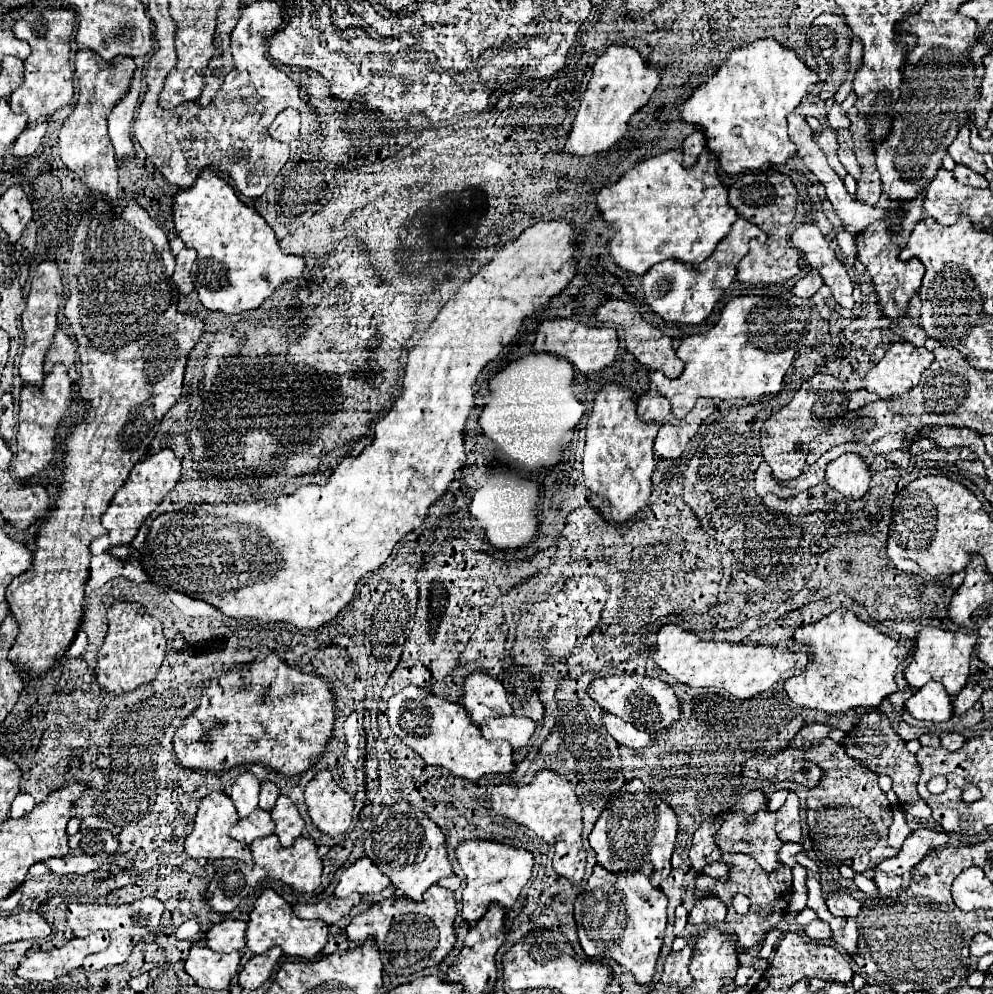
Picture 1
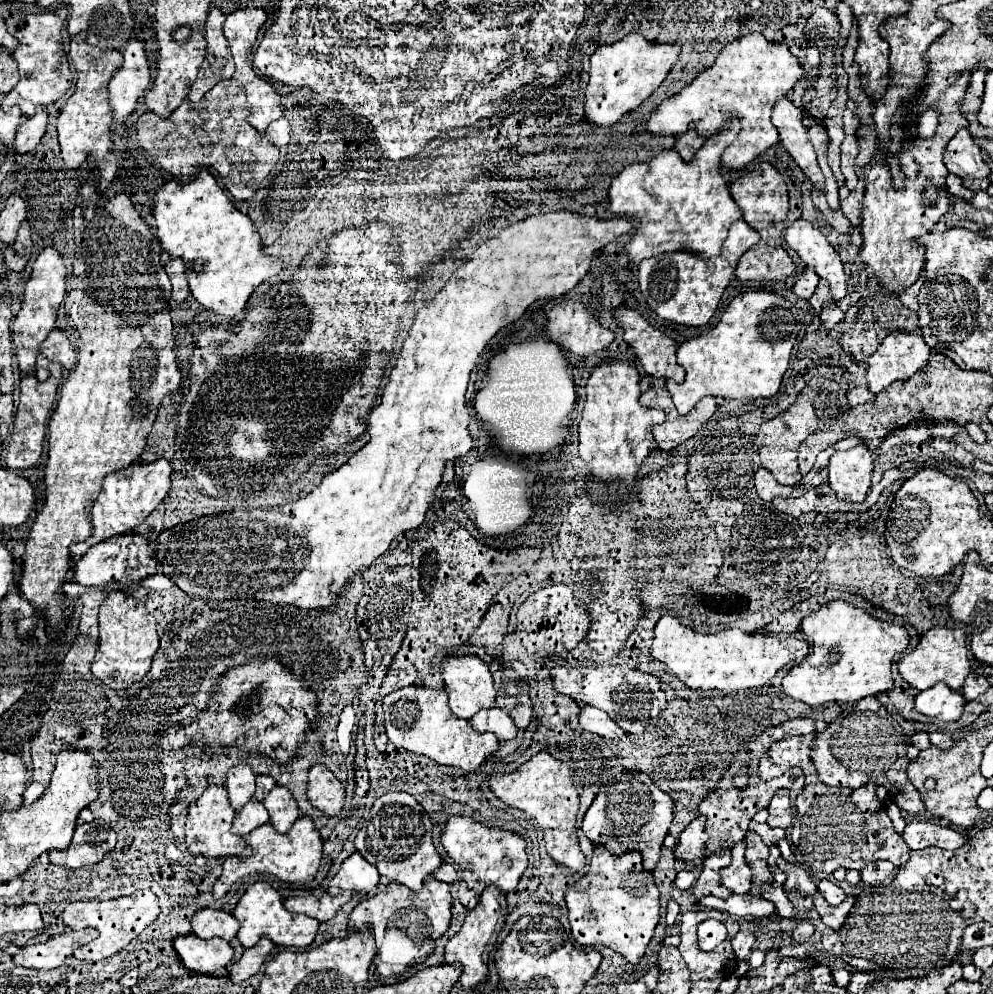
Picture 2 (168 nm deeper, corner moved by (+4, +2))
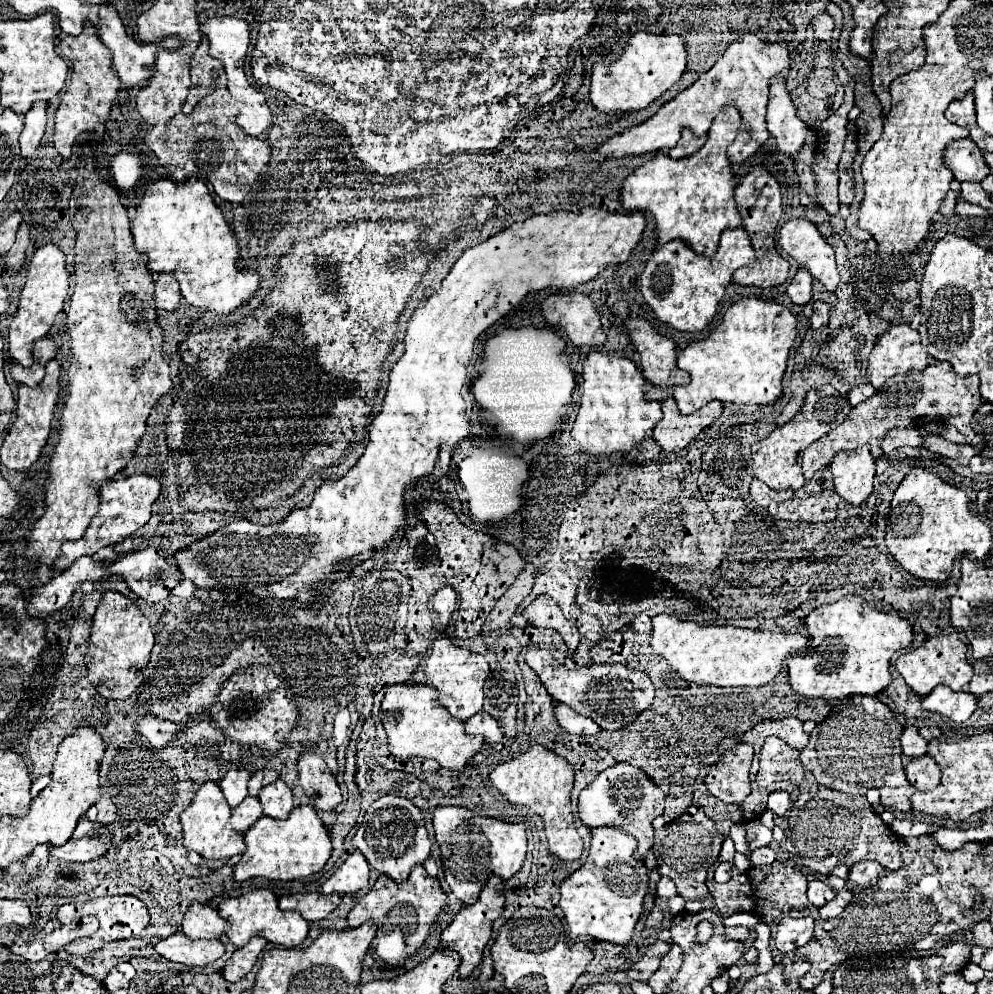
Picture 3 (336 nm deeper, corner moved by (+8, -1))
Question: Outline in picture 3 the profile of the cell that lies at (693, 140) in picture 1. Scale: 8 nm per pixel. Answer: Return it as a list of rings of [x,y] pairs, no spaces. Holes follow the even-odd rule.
[[[682,129],[680,141],[676,143],[676,147],[672,147],[672,149],[668,151],[668,155],[670,155],[672,159],[684,159],[684,157],[694,155],[704,143],[706,143],[706,137],[696,137],[690,129]]]

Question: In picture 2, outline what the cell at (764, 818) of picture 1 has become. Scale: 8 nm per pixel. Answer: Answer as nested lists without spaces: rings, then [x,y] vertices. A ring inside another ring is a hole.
[[[748,832],[746,842],[748,842],[748,848],[746,848],[746,858],[748,858],[750,862],[756,862],[756,860],[766,860],[766,858],[768,858],[768,846],[762,842],[762,838],[760,838],[756,832]]]

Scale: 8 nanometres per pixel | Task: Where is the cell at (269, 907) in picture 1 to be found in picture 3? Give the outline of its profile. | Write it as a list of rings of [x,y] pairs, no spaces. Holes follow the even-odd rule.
[[[254,889],[242,897],[224,899],[218,905],[220,917],[224,917],[230,923],[230,929],[226,931],[226,937],[236,945],[242,947],[250,941],[250,937],[260,935],[266,941],[282,947],[298,947],[308,937],[308,923],[302,919],[298,911],[280,911],[276,895],[270,889]]]

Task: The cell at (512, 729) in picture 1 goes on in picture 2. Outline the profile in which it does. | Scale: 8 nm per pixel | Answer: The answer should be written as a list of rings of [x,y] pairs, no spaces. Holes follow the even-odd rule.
[[[490,708],[474,714],[470,724],[476,732],[494,732],[500,740],[512,740],[518,732],[514,720],[500,708]]]

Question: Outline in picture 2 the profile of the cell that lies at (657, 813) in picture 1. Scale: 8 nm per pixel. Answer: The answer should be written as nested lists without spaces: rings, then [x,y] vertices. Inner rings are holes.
[[[628,772],[626,776],[614,778],[600,788],[596,800],[592,800],[584,814],[582,832],[590,840],[606,844],[606,848],[610,848],[616,856],[628,850],[638,850],[644,856],[644,868],[652,870],[658,864],[660,848],[672,822],[672,806],[674,800],[662,792],[648,774]]]

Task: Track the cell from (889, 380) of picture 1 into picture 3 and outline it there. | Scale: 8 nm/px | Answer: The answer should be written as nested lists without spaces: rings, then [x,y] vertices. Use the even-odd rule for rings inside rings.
[[[896,325],[892,327],[890,331],[886,331],[880,341],[876,343],[876,347],[872,349],[870,353],[870,359],[868,359],[868,383],[874,387],[874,389],[880,389],[890,377],[894,375],[902,375],[902,373],[908,373],[908,371],[920,371],[928,365],[928,351],[924,349],[924,345],[920,343],[920,337],[914,329],[910,329],[908,325]]]

